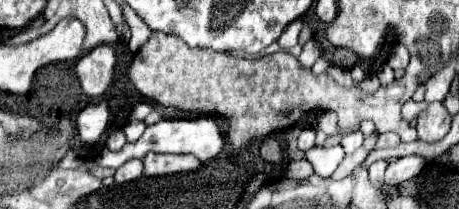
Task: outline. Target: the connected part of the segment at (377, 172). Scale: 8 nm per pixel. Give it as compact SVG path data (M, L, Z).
M378 160L374 162L368 169L369 179L372 185L380 189L383 185L382 178L384 177L384 171L388 163L385 160Z

